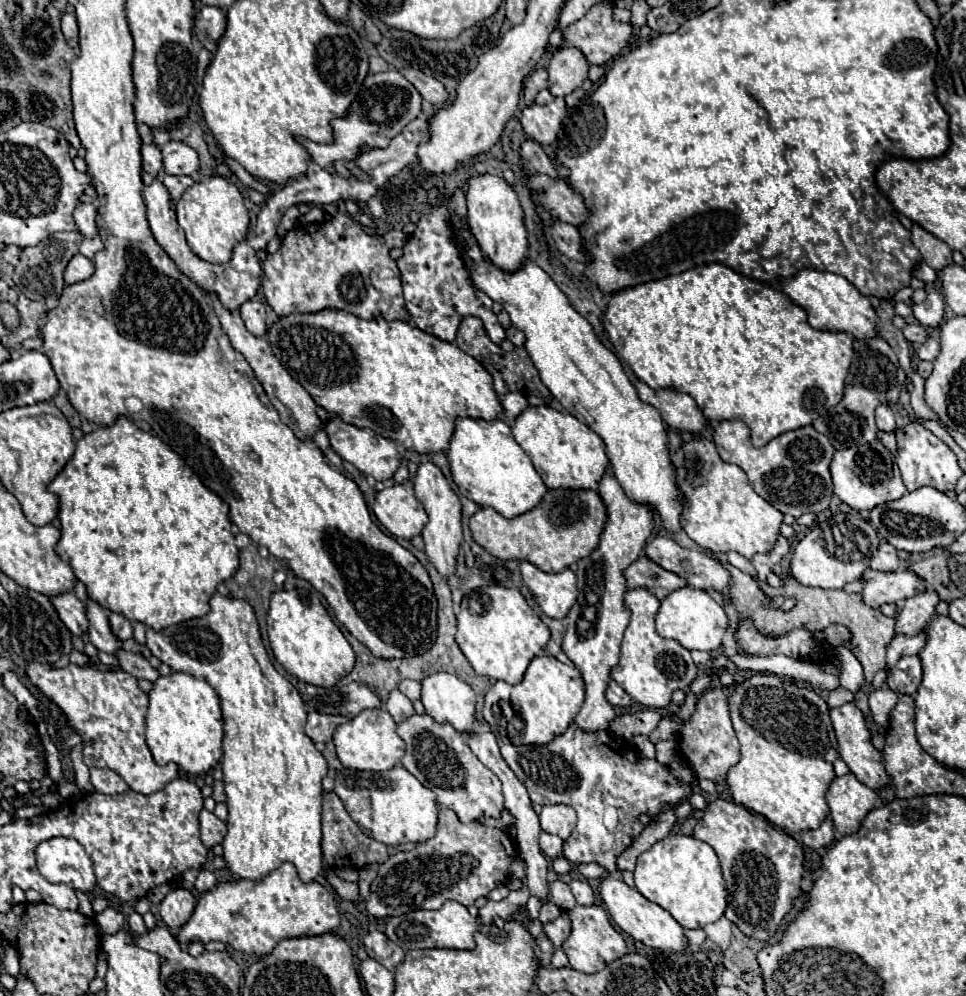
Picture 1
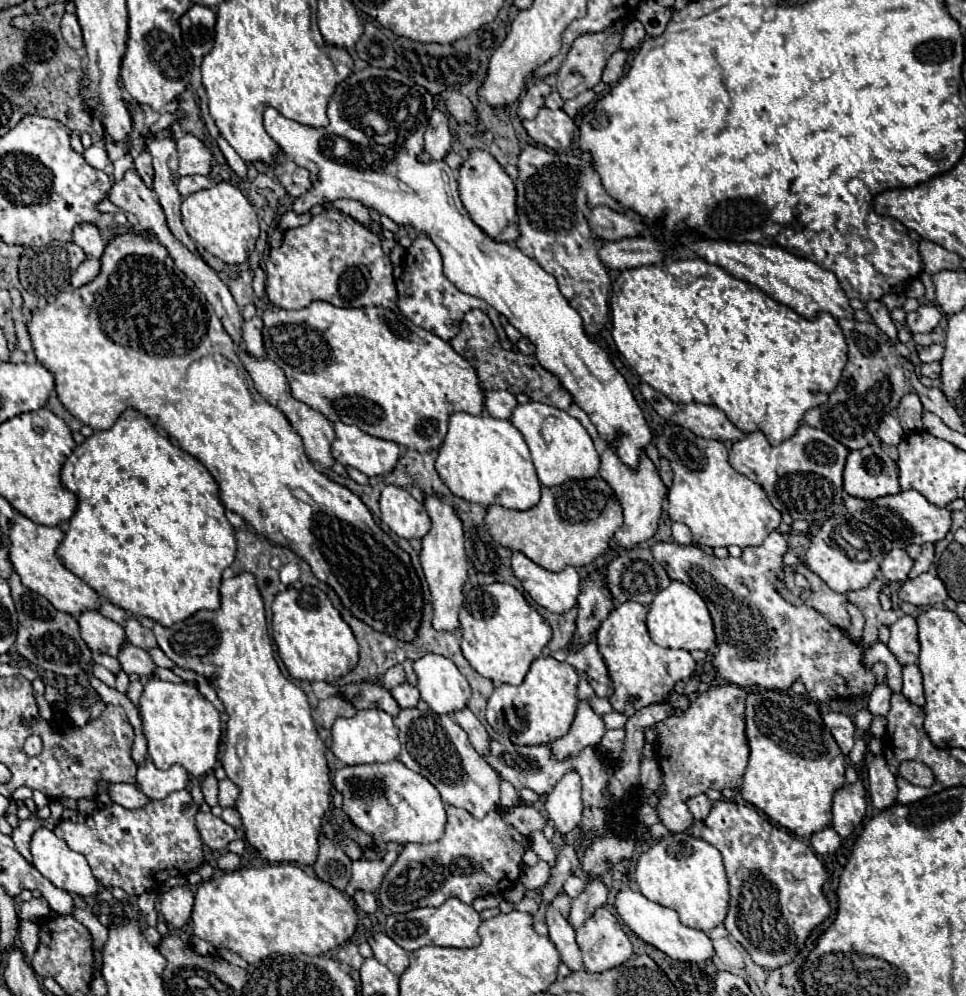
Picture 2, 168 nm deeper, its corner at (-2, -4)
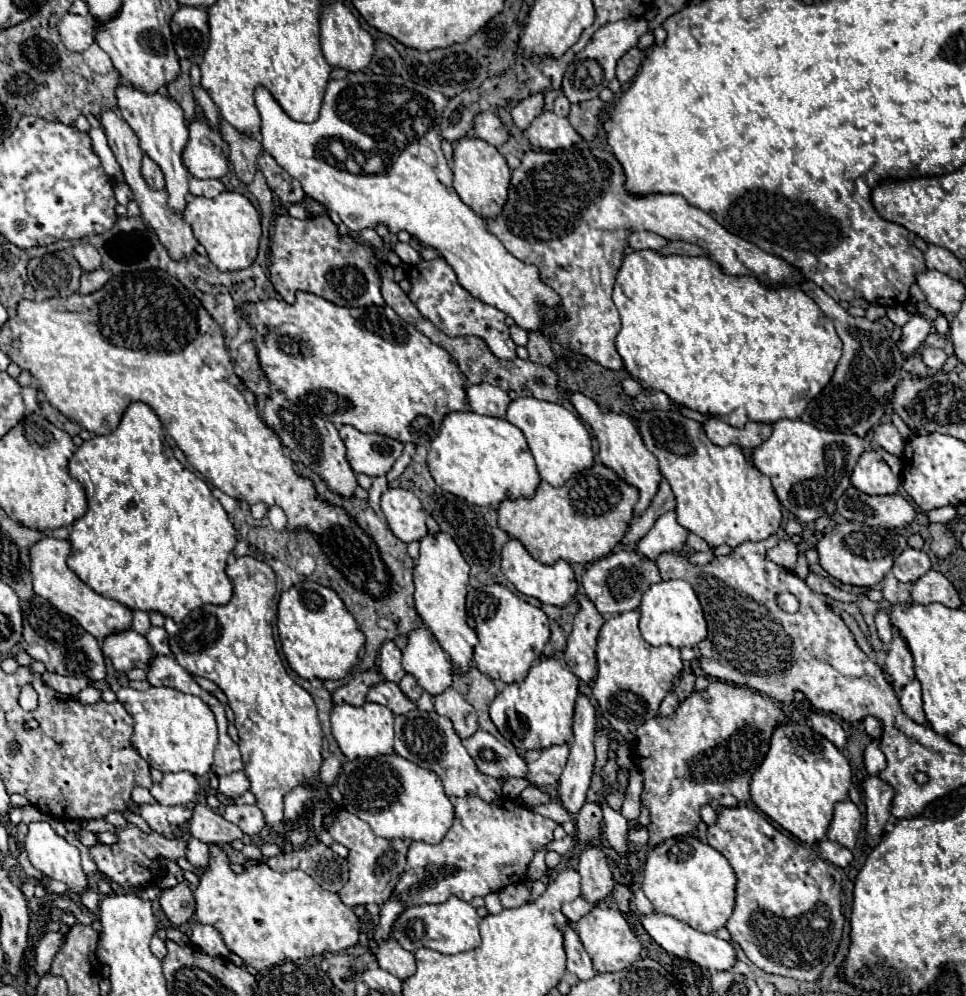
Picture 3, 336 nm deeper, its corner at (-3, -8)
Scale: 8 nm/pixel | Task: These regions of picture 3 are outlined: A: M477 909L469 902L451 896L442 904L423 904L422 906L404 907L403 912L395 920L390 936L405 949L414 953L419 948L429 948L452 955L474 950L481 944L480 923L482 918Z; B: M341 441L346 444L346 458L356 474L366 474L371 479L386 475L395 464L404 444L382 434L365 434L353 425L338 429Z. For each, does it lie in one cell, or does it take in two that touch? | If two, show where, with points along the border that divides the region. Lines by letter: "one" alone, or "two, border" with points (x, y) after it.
A: one
B: one

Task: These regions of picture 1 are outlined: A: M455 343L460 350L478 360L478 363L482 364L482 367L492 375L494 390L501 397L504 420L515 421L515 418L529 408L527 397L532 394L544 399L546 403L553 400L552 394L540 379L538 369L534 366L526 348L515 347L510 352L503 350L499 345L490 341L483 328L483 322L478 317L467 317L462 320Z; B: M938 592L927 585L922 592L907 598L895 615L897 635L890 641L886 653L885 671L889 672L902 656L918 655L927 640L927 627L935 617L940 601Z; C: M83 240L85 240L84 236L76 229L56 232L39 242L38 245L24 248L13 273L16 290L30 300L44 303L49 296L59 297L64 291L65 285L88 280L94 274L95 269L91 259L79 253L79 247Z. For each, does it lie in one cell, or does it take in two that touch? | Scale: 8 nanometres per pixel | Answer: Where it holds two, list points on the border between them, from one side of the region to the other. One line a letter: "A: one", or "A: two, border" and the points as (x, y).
A: two, border (527, 396), (518, 392), (510, 392), (501, 397)
B: two, border (926, 629), (923, 628), (912, 634), (897, 634)
C: two, border (78, 253), (63, 269), (62, 276), (65, 284)

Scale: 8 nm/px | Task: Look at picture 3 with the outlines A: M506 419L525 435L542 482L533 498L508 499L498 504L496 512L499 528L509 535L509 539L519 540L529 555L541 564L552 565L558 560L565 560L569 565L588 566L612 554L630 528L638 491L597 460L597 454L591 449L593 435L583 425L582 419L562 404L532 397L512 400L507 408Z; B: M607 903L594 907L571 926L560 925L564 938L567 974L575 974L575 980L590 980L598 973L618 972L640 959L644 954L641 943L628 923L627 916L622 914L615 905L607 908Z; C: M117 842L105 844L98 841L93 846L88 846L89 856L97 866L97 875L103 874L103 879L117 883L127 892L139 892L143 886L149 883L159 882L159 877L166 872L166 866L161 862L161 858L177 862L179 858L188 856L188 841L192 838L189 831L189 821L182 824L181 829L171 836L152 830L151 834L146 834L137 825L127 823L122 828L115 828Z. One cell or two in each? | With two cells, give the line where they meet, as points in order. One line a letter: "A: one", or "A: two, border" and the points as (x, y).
A: two, border (597, 460), (592, 466), (573, 474), (558, 486), (542, 481)
B: two, border (572, 926), (592, 966), (598, 972)
C: one

